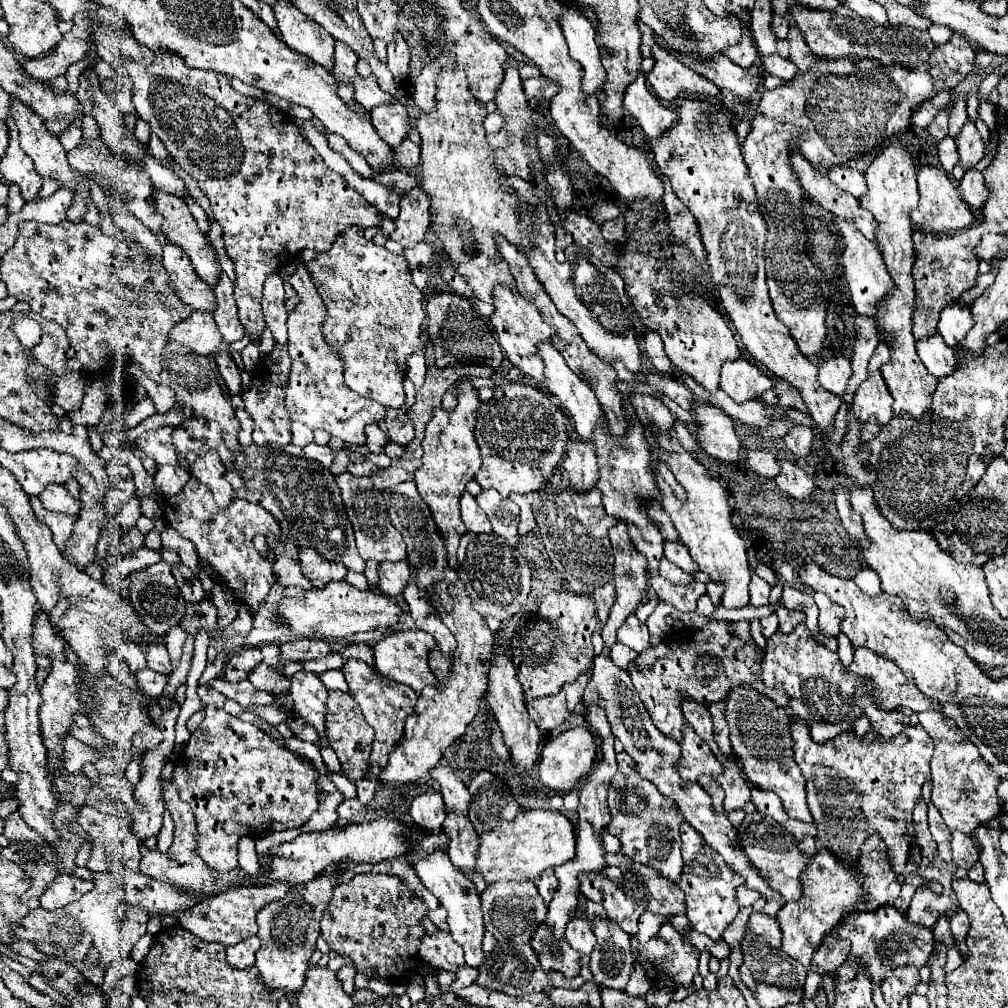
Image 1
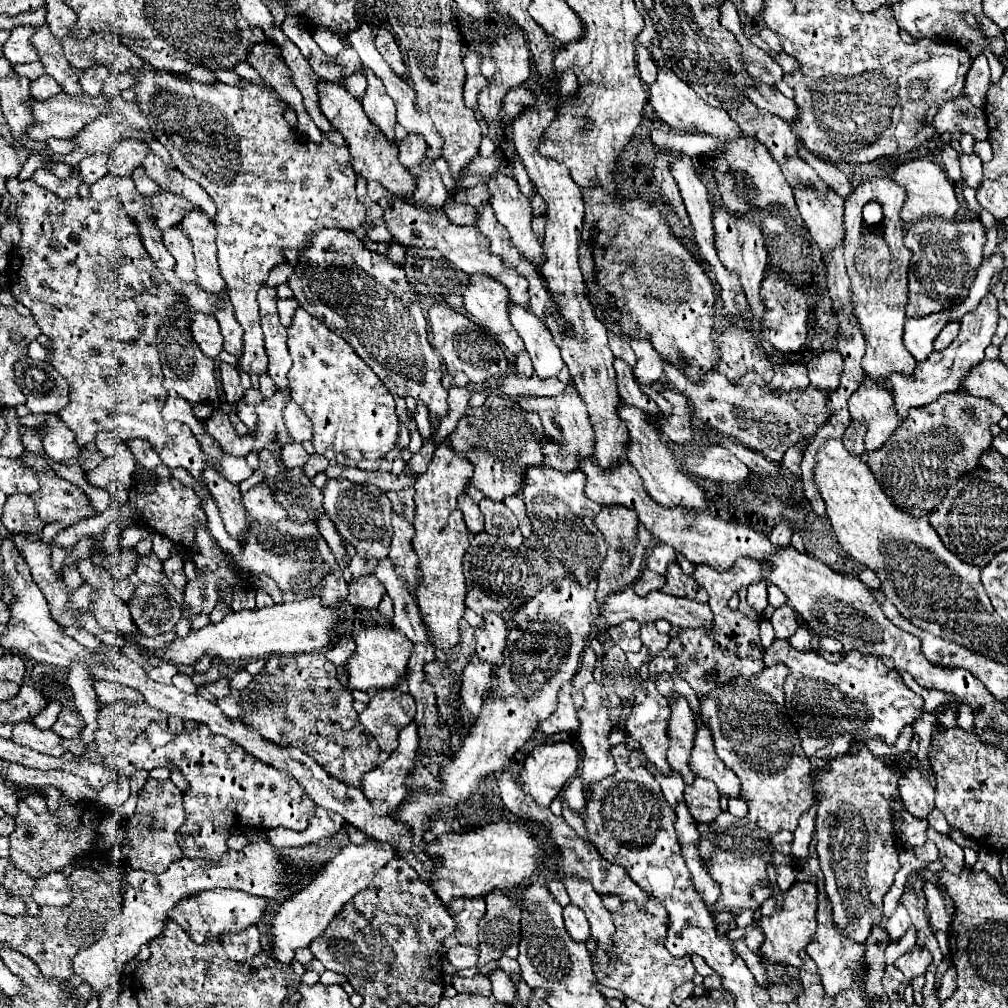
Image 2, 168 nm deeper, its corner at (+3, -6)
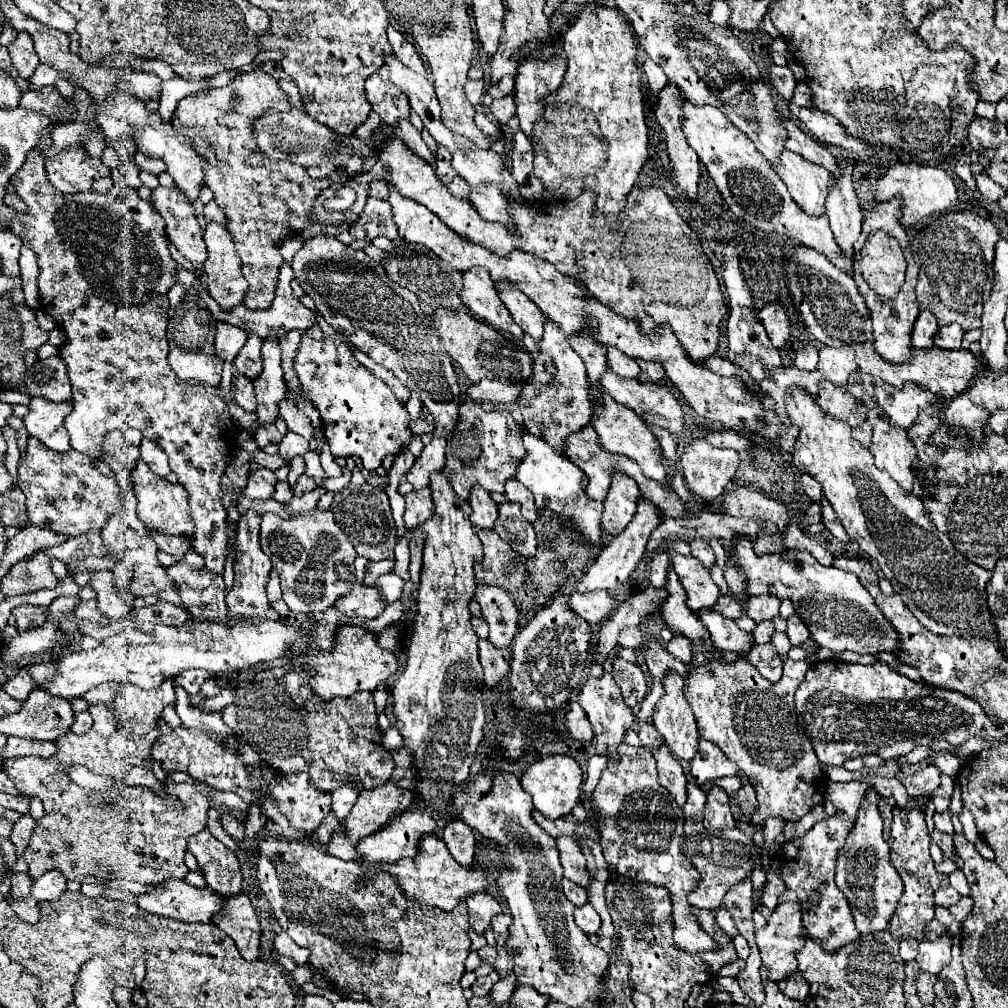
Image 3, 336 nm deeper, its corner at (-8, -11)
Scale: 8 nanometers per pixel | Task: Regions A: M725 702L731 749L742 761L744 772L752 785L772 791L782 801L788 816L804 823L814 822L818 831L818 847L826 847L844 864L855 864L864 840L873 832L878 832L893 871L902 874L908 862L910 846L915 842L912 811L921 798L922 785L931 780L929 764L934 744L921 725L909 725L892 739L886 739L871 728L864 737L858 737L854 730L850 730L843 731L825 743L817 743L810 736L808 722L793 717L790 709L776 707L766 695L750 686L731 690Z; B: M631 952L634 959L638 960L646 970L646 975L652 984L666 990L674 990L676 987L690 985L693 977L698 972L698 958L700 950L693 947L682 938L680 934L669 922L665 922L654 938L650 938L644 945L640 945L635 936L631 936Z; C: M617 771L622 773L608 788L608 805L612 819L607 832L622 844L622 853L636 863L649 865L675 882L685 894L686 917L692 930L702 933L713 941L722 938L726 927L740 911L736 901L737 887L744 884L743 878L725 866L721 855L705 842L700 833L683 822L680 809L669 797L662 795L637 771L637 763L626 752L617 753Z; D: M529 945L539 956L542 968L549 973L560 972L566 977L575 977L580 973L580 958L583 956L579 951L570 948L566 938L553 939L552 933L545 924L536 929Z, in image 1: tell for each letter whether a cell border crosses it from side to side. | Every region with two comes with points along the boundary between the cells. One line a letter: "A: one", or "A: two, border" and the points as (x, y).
A: two, border (791, 714), (788, 730), (792, 757), (804, 778), (807, 807), (814, 821)
B: one
C: two, border (683, 822), (679, 827), (682, 867), (681, 873), (675, 881)
D: one

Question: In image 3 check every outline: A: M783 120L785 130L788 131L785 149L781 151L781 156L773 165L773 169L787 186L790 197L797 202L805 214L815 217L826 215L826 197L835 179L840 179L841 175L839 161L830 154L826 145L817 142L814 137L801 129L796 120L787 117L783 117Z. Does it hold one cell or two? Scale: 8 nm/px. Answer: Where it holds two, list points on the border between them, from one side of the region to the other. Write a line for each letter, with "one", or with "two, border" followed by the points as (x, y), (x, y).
A: two, border (785, 149), (795, 151), (804, 158), (818, 163), (835, 178)

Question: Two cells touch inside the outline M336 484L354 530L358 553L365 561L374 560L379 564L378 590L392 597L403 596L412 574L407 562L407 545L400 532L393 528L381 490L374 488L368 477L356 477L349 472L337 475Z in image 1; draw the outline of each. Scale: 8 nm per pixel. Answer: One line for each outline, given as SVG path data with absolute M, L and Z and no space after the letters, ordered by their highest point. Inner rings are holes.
M349 472L336 476L336 484L341 491L341 499L348 519L354 530L356 548L365 561L378 562L407 561L407 545L402 535L393 528L381 490L374 488L368 477L356 477Z
M407 561L380 562L378 590L392 597L403 596L412 574L409 566Z

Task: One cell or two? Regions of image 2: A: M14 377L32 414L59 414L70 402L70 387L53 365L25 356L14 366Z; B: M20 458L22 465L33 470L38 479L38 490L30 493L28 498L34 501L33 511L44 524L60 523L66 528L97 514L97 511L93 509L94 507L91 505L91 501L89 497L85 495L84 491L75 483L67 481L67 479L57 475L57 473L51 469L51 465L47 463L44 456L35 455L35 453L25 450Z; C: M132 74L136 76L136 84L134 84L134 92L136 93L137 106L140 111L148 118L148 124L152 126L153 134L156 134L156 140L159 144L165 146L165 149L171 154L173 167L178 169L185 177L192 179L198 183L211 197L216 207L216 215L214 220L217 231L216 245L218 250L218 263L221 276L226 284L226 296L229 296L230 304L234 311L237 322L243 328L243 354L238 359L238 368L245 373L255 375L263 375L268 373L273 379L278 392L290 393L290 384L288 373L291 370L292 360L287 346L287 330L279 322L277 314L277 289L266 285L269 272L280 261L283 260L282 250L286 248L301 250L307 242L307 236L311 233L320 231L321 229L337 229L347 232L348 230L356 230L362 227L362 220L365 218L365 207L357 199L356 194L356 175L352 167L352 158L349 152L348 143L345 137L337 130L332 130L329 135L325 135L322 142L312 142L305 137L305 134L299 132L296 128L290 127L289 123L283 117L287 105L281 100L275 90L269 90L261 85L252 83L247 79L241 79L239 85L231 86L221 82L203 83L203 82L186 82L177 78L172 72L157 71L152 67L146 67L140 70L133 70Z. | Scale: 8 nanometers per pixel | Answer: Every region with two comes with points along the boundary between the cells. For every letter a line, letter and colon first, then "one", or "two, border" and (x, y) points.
A: one
B: one
C: two, border (265, 285), (256, 293), (256, 300), (259, 307), (259, 321), (263, 333), (268, 372)

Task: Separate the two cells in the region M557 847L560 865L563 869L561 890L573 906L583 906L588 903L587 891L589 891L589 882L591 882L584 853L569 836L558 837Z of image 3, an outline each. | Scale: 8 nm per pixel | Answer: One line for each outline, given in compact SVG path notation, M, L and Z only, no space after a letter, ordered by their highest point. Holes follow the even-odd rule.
M569 836L558 837L557 847L560 865L563 869L563 878L574 882L578 886L583 886L584 889L589 891L591 877L581 847L576 845Z
M563 878L561 881L561 890L564 892L566 899L572 902L572 905L575 907L583 906L583 904L588 903L589 895L583 886L578 886L574 884L574 882Z

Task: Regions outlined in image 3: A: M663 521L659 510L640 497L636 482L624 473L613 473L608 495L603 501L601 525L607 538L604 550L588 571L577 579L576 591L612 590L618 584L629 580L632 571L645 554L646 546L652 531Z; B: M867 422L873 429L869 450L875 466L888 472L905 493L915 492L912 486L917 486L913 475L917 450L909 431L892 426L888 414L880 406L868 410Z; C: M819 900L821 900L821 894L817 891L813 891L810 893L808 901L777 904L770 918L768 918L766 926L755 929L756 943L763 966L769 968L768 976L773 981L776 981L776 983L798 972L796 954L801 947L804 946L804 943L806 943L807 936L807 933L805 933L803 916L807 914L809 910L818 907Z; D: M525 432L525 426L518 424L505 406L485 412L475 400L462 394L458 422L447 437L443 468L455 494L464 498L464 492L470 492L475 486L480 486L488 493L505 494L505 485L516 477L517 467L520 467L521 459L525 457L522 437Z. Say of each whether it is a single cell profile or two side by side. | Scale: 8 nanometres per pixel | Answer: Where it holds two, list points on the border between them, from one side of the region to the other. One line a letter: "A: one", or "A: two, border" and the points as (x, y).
A: two, border (640, 497), (636, 501), (635, 514), (631, 520), (620, 533), (608, 537)
B: one
C: one
D: one

